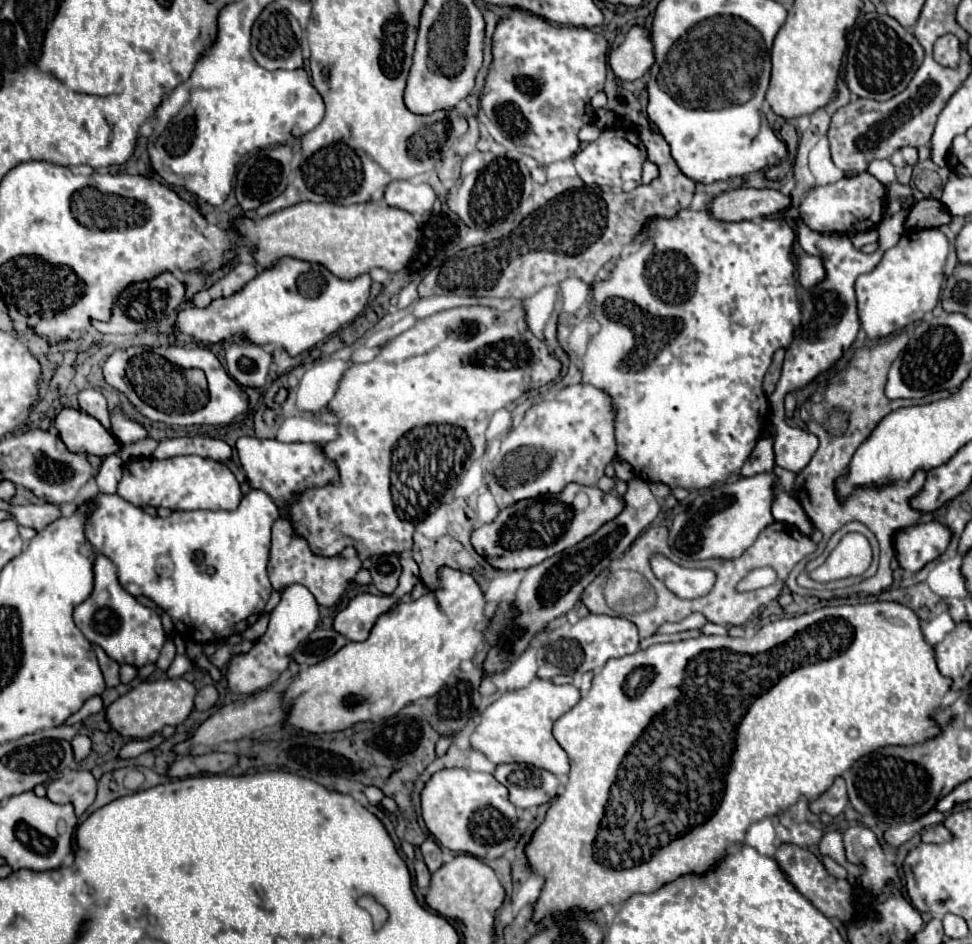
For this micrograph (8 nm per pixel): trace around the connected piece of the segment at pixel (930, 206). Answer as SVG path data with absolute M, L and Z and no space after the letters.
M917 200L905 218L907 230L925 230L925 228L939 228L943 224L949 224L951 216L941 206L939 200Z

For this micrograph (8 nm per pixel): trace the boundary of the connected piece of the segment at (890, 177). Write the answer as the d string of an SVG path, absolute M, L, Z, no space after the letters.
M873 160L869 164L867 172L871 172L881 184L889 184L889 182L897 180L895 178L895 168L893 168L893 164L889 160Z

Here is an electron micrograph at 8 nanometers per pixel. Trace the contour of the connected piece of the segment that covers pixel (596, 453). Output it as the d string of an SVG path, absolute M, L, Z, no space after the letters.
M575 384L563 388L553 400L539 402L525 412L523 422L513 428L501 442L501 452L493 460L491 472L487 476L489 490L497 500L499 508L511 506L519 500L535 498L541 494L557 494L569 482L583 486L595 486L597 480L605 474L605 466L615 458L615 426L613 426L613 408L609 396L589 384Z

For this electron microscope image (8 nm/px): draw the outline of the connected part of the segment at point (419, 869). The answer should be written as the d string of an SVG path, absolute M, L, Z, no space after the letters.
M421 858L415 860L415 880L417 880L417 886L427 890L429 888L429 878L431 878L431 874L429 874L425 862Z

